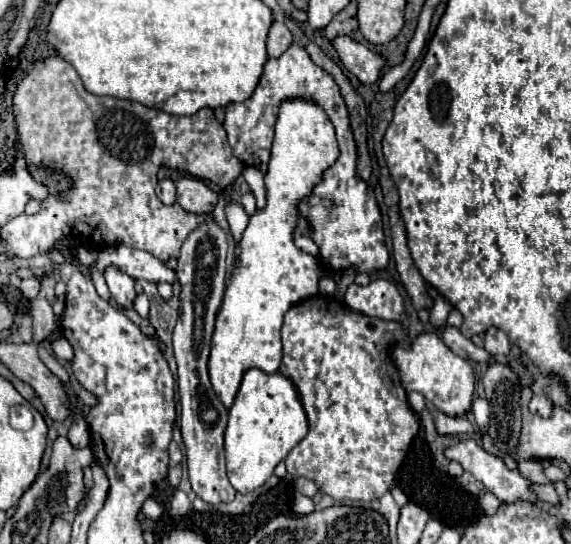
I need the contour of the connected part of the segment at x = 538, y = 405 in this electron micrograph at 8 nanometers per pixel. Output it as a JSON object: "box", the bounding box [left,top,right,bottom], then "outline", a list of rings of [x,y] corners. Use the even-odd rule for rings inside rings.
{"box":[529,395,553,417],"outline":[[[533,395],[533,399],[529,401],[529,411],[537,413],[541,417],[549,417],[553,411],[553,405],[545,395]]]}

